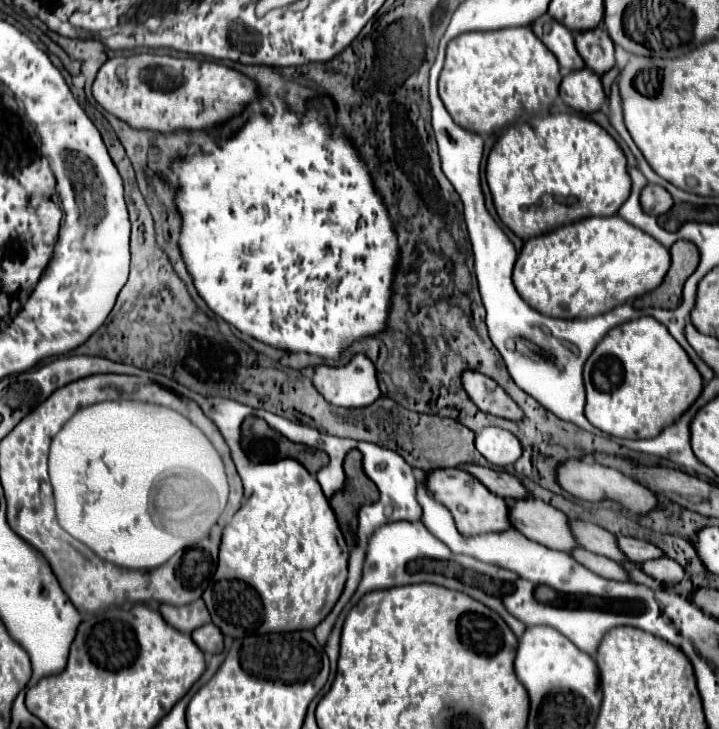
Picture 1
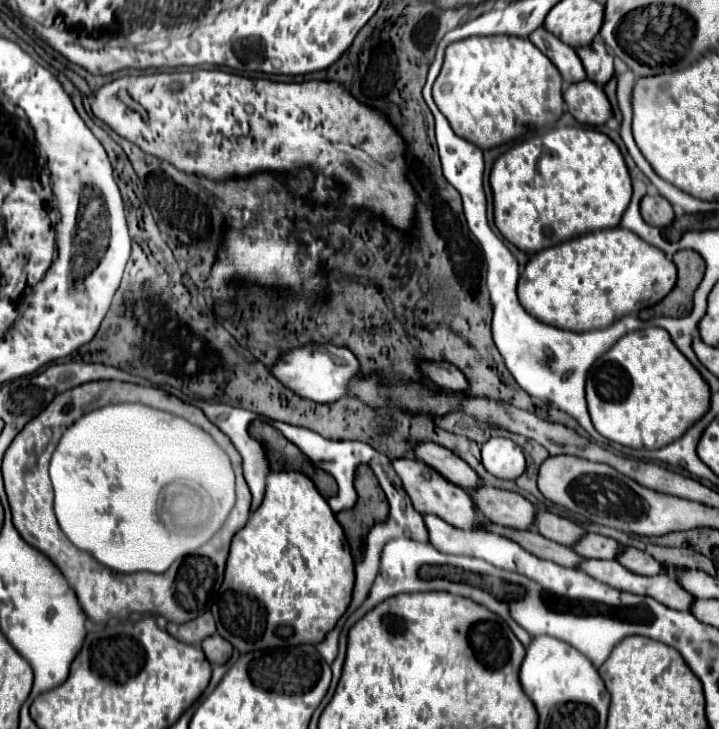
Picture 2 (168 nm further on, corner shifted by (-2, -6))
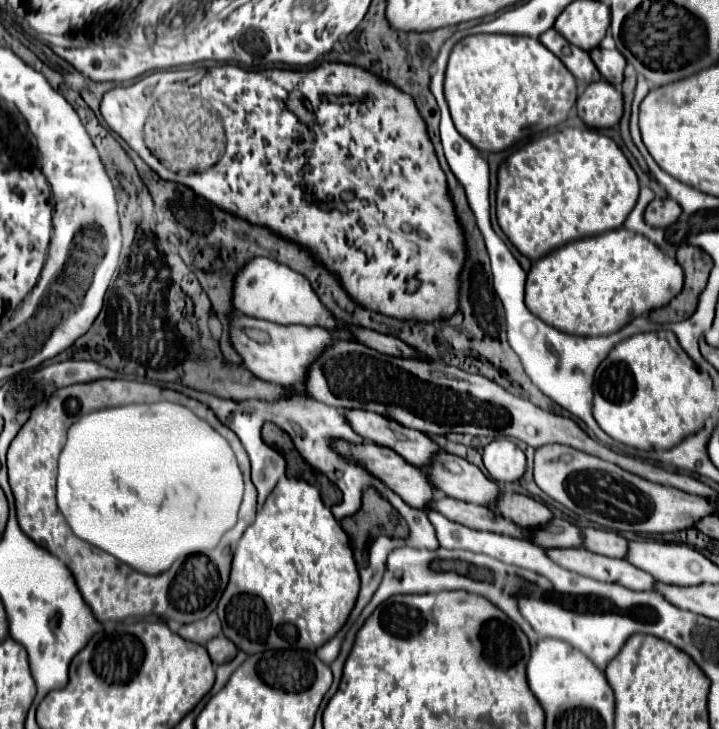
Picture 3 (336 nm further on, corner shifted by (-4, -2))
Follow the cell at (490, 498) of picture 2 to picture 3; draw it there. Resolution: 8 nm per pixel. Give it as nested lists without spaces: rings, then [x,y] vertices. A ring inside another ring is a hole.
[[[444,450],[436,458],[436,464],[424,468],[424,472],[438,492],[456,500],[488,506],[500,496],[498,486],[486,478],[478,466]]]

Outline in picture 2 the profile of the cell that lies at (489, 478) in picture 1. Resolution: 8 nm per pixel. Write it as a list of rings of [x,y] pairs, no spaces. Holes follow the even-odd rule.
[[[426,442],[426,444],[418,444],[416,448],[416,458],[426,462],[428,466],[432,466],[434,470],[438,470],[446,480],[454,482],[460,488],[466,490],[476,490],[482,486],[480,476],[458,456],[454,456],[450,450],[434,444],[434,442]]]

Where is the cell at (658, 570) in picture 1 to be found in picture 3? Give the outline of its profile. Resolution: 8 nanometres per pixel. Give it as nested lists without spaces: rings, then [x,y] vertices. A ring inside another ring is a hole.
[[[588,526],[588,528],[582,528],[580,534],[582,534],[582,548],[590,552],[612,556],[612,558],[624,558],[628,552],[628,542],[616,532]]]

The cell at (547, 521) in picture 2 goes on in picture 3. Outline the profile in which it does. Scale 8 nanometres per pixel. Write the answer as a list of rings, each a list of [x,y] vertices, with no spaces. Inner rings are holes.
[[[504,492],[494,510],[498,510],[502,516],[508,516],[508,520],[516,520],[516,524],[522,528],[538,528],[552,518],[552,512],[544,504],[516,492]]]

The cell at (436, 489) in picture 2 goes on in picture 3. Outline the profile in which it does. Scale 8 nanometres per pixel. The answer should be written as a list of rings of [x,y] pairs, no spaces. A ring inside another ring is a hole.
[[[336,440],[336,452],[340,452],[340,456],[356,456],[356,460],[360,460],[360,464],[364,464],[364,468],[368,468],[368,472],[372,472],[374,478],[378,478],[380,482],[384,482],[394,494],[398,494],[406,504],[410,504],[412,508],[426,508],[428,502],[432,500],[432,492],[434,488],[430,486],[426,474],[408,464],[406,460],[402,460],[396,452],[392,452],[390,448],[372,444],[372,442],[364,442],[364,444],[356,444],[356,448],[352,448],[352,444],[344,444],[344,440]]]

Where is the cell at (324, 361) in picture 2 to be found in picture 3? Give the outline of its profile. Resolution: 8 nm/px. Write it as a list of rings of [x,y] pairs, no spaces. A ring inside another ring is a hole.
[[[236,312],[236,320],[230,324],[230,344],[242,358],[244,368],[248,368],[254,376],[280,386],[302,386],[308,364],[320,350],[332,344],[332,334],[318,326],[282,326]]]

